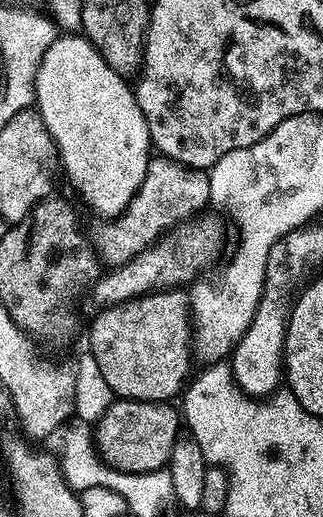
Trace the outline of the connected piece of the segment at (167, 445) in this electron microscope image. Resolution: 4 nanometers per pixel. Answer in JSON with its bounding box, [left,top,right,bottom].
[94,398,182,472]

